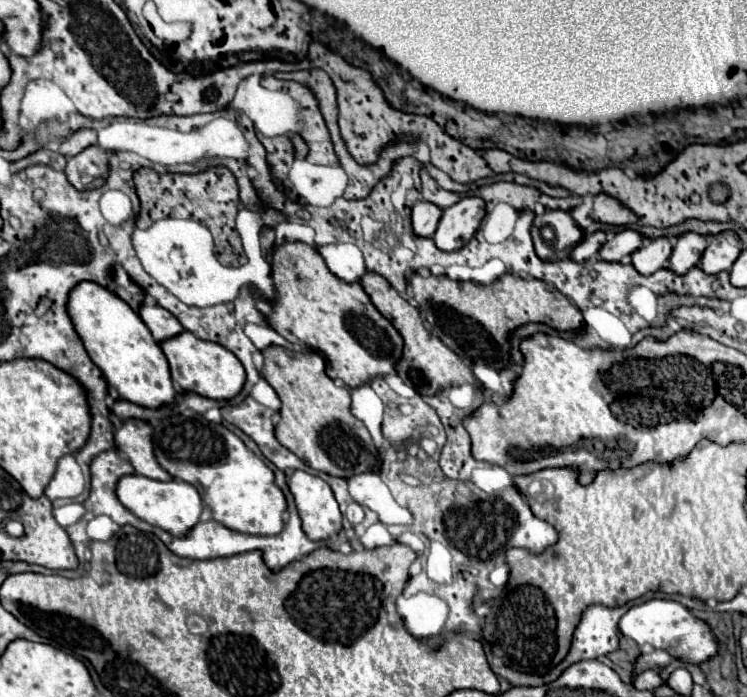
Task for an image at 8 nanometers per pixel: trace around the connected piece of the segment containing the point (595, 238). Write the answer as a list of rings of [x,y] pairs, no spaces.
[[[595,231],[591,235],[585,235],[577,245],[575,249],[571,251],[571,259],[577,261],[577,263],[585,263],[593,257],[597,257],[597,251],[599,247],[605,243],[605,233],[603,231]]]

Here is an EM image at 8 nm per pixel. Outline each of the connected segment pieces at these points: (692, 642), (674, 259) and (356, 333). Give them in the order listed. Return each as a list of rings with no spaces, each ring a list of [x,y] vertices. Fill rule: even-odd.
[[[651,599],[643,605],[635,605],[631,607],[619,623],[621,631],[625,637],[633,639],[637,645],[645,645],[651,643],[659,649],[665,649],[669,655],[679,657],[683,661],[689,661],[693,665],[707,661],[709,657],[713,657],[717,653],[717,641],[711,635],[707,623],[695,619],[691,615],[689,609],[685,609],[681,603],[677,601],[665,601],[665,599]],[[673,641],[679,641],[675,647],[671,645]]]
[[[685,233],[675,241],[671,259],[669,259],[669,269],[675,275],[685,275],[691,267],[699,265],[699,257],[703,253],[703,249],[707,247],[705,237],[697,235],[697,233]]]
[[[301,241],[283,243],[281,247],[277,247],[273,251],[273,283],[279,299],[275,301],[269,315],[271,327],[293,345],[299,345],[305,351],[319,353],[327,361],[327,375],[333,381],[339,379],[353,389],[367,385],[375,377],[395,373],[395,363],[401,359],[403,351],[403,339],[399,331],[375,309],[369,295],[359,283],[345,283],[333,275],[315,247],[309,247]]]

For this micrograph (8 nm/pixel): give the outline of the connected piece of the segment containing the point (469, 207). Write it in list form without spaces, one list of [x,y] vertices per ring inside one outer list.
[[[465,197],[459,203],[447,207],[433,235],[435,245],[441,251],[461,249],[475,235],[483,217],[485,217],[485,201],[479,197]]]

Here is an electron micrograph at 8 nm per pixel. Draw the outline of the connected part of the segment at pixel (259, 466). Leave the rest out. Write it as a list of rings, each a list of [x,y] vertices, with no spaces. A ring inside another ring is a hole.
[[[175,415],[155,427],[153,445],[159,465],[175,479],[183,479],[193,485],[203,497],[207,509],[213,513],[215,521],[227,525],[229,529],[239,529],[241,533],[279,533],[279,529],[283,529],[283,513],[287,509],[287,499],[283,491],[275,485],[273,471],[253,451],[249,451],[245,443],[227,427],[209,423],[203,415]]]

